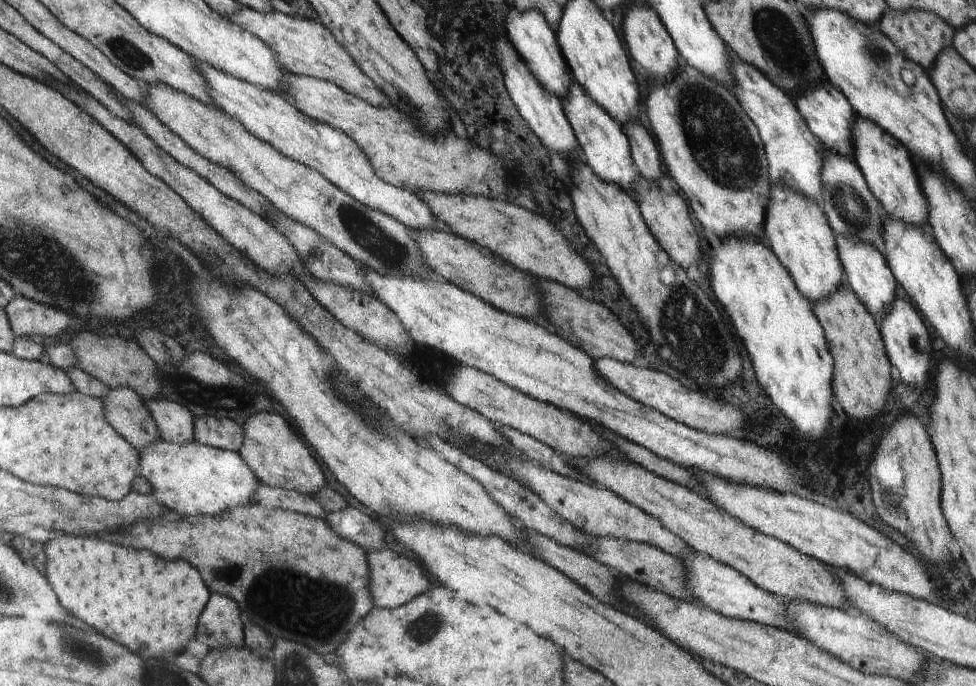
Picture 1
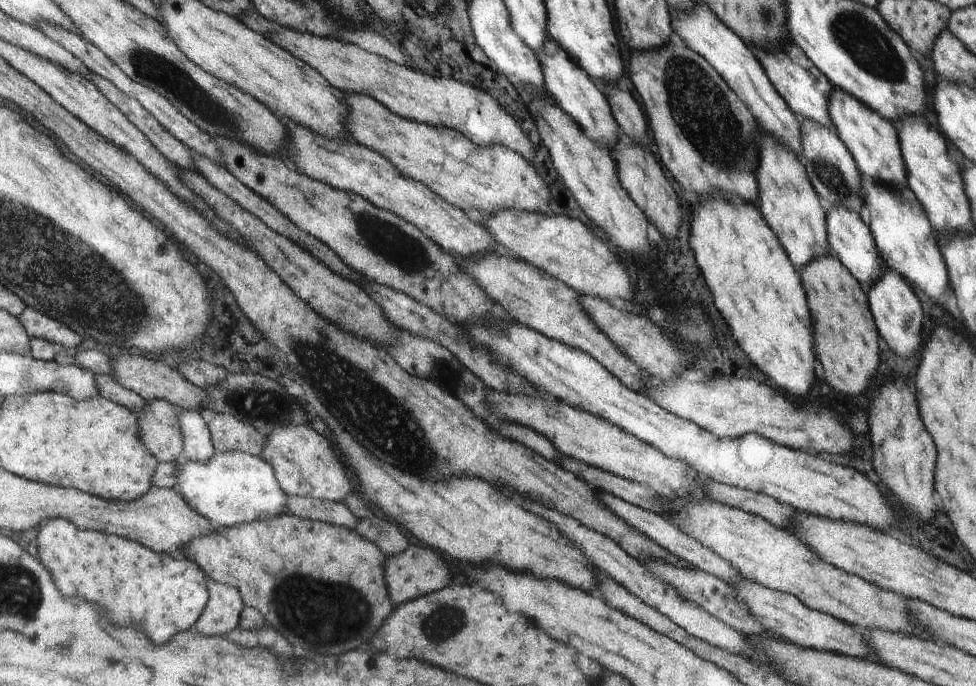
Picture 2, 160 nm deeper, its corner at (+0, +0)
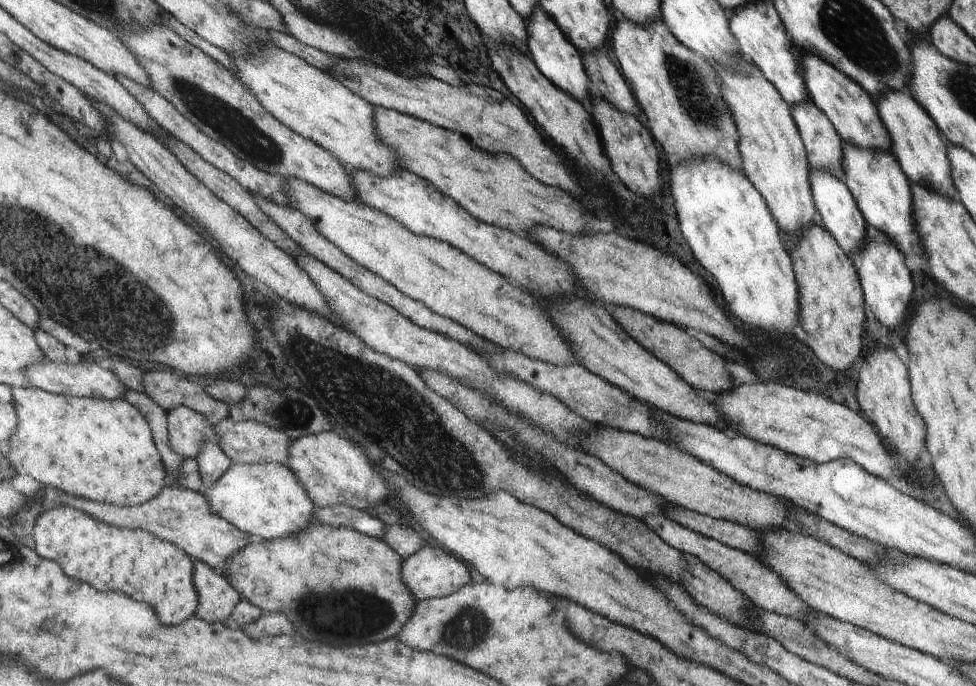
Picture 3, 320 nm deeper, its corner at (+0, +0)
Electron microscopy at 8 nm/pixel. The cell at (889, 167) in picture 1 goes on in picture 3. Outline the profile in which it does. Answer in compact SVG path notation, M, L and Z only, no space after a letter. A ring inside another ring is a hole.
M798 48L803 54L803 79L807 87L807 94L810 100L835 125L843 142L859 147L890 150L891 135L887 131L883 119L879 116L878 108L872 96L855 80L845 75L840 69L833 67L828 61L824 61L822 57Z

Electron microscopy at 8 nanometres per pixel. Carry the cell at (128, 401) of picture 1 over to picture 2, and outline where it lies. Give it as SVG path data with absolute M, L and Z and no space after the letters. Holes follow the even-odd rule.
M165 400L148 401L142 415L138 415L141 426L141 439L149 452L156 456L160 463L178 462L183 458L184 436L179 423L180 407Z

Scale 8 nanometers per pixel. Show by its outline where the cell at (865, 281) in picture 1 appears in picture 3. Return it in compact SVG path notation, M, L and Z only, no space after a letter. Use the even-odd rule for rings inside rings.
M813 168L811 172L812 192L816 210L820 213L820 224L832 233L837 243L844 248L844 252L852 254L860 250L866 240L866 217L860 212L858 202L854 194L846 185L845 180L825 168Z

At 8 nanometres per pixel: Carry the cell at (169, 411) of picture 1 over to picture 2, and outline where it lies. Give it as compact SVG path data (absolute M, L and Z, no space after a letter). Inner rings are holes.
M180 409L179 423L184 436L183 457L200 464L212 461L216 450L205 414L190 409Z

